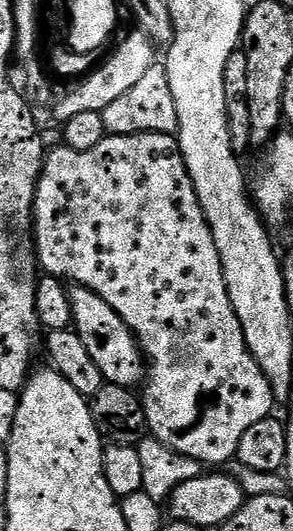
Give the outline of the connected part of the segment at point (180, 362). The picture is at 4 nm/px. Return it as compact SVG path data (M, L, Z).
M159 133L106 134L105 139L99 141L99 145L95 145L95 149L76 151L64 145L58 145L54 151L52 148L45 156L45 164L37 182L37 196L33 202L31 238L35 244L35 258L40 270L46 276L65 280L70 284L86 287L99 293L99 297L103 297L103 301L107 301L107 305L111 305L111 309L115 309L115 313L119 313L119 317L123 317L123 321L132 329L133 336L140 343L142 352L149 362L147 378L143 383L143 402L152 438L163 441L163 445L199 461L202 465L225 463L228 459L236 460L239 440L242 439L243 433L247 433L251 425L270 418L274 414L275 400L263 369L259 369L255 357L251 357L247 349L247 341L243 337L239 317L235 317L235 309L227 293L223 265L219 261L219 249L215 249L215 237L211 237L207 217L199 205L195 185L187 173L187 165L183 161L181 147L177 144L176 138L173 135L160 135Z

